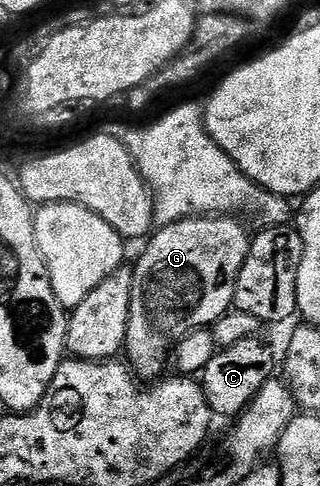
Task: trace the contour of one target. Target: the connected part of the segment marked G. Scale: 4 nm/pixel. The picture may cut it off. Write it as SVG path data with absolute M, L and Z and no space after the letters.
M234 216L181 218L178 222L155 229L145 243L146 251L132 266L131 304L124 347L125 361L139 379L161 379L164 374L162 369L168 366L168 359L178 341L188 336L188 332L213 327L234 306L236 280L240 276L240 268L244 268L252 241L251 231L246 231L238 222L241 221Z

